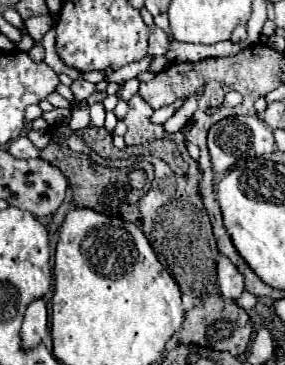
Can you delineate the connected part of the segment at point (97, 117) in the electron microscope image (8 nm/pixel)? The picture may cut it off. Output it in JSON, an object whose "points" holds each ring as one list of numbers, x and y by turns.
{"points":[[96,103,90,108,90,124,95,128,103,127,105,121,106,110,101,103]]}

